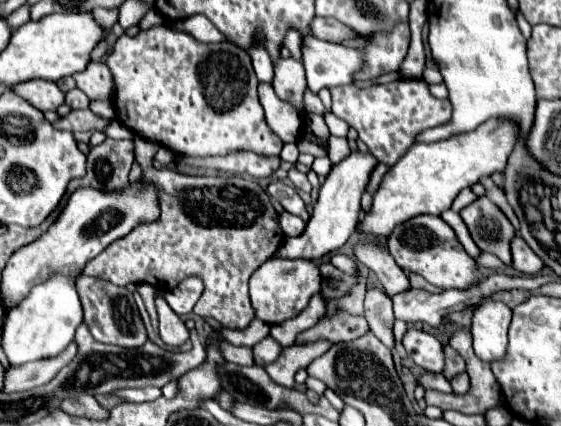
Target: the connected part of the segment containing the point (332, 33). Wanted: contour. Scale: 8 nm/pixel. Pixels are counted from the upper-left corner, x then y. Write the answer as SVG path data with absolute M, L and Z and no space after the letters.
M315 16L315 20L309 24L309 30L315 38L319 40L327 40L327 42L341 42L341 40L347 40L347 38L353 38L355 32L341 24L339 20L331 20L331 18L321 18L321 16Z

